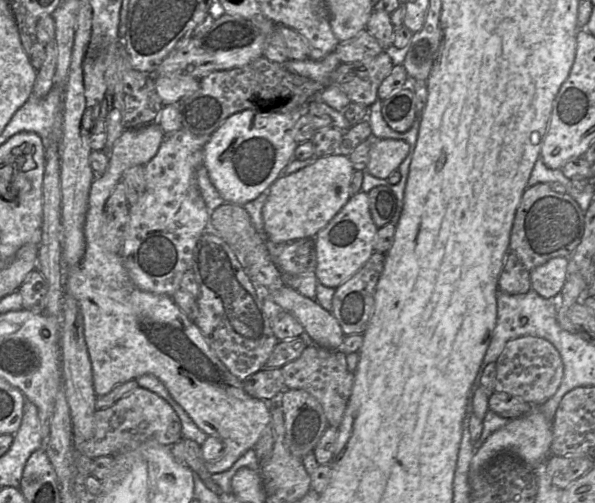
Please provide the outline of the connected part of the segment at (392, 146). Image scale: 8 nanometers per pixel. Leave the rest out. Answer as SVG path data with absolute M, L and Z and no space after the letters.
M373 140L369 152L367 171L379 179L387 179L398 170L409 152L409 145L401 140Z

